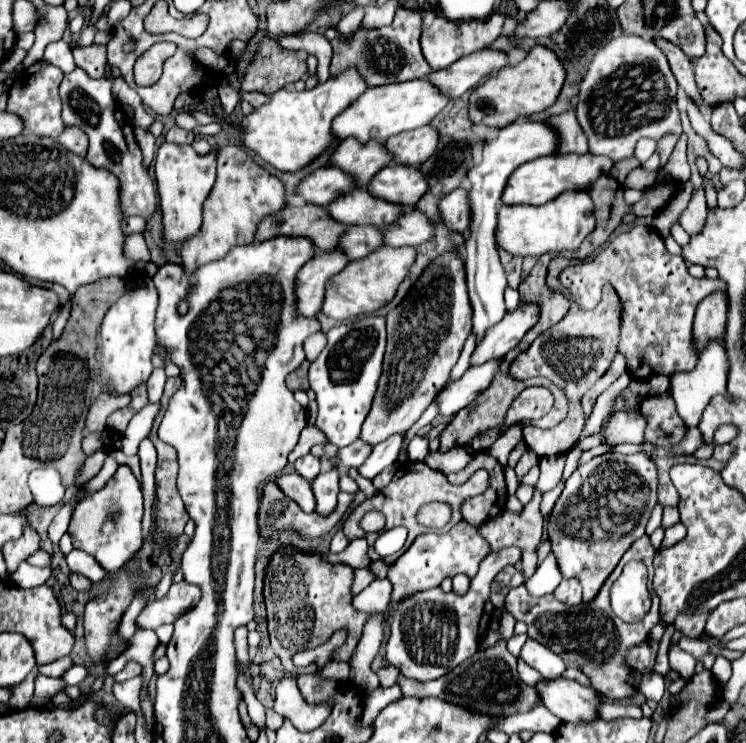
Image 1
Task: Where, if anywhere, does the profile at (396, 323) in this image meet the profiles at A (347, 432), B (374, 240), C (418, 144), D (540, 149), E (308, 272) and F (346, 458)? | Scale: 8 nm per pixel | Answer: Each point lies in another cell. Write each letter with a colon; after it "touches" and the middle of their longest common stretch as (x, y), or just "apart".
A: touches (379, 377)
B: apart
C: apart
D: touches (467, 294)
E: apart
F: touches (366, 442)

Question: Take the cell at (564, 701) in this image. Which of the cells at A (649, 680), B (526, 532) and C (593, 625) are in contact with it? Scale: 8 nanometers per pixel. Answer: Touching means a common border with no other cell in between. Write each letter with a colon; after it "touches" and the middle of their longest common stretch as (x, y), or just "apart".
A: apart
B: apart
C: touches (596, 691)

